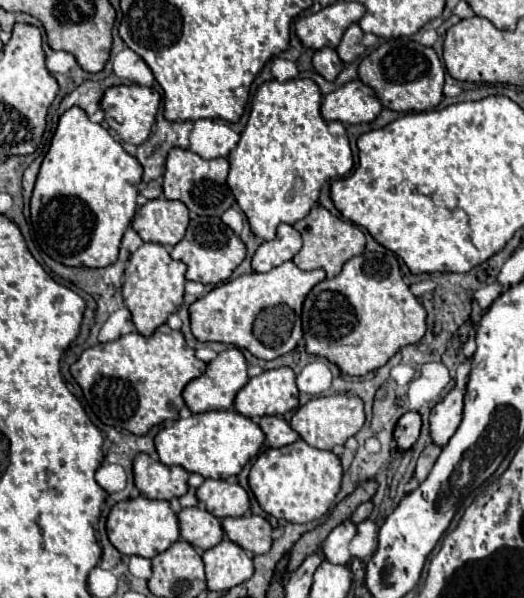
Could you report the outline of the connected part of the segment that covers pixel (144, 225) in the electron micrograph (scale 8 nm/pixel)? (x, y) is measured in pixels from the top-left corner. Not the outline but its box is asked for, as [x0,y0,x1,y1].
[133,198,189,246]

